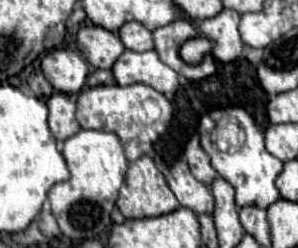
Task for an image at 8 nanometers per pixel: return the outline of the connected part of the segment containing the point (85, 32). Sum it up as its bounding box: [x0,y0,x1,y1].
[77,26,125,68]

